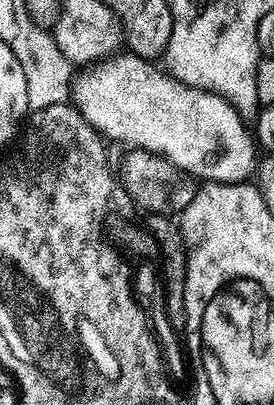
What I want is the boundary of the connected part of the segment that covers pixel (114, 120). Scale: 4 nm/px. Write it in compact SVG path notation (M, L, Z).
M119 53L82 71L75 79L75 106L99 135L126 143L129 149L154 151L198 181L244 183L256 172L258 144L250 128L245 128L243 117L222 95L181 83L160 66L132 53Z

